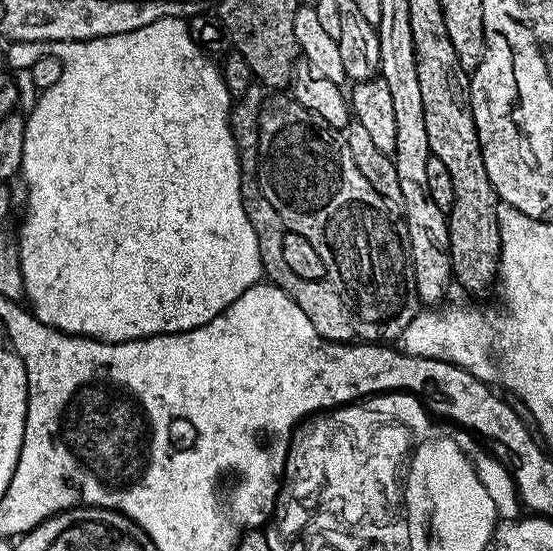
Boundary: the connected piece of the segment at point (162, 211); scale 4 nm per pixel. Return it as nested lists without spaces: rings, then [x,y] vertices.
[[[166,17],[157,23],[149,23],[149,27],[141,27],[141,31],[129,31],[125,35],[109,35],[92,41],[64,41],[54,46],[53,52],[63,62],[61,79],[53,83],[53,87],[42,90],[38,94],[39,102],[26,114],[25,151],[23,152],[23,168],[21,178],[27,188],[27,214],[23,217],[23,226],[18,226],[19,254],[21,255],[21,279],[25,279],[23,297],[29,302],[33,316],[41,323],[53,327],[62,333],[72,333],[74,337],[92,337],[95,341],[121,343],[122,341],[140,341],[142,337],[161,337],[164,333],[184,333],[190,329],[209,323],[217,315],[225,312],[232,303],[249,287],[260,284],[264,280],[261,259],[257,251],[257,235],[253,235],[253,227],[249,223],[249,215],[245,215],[245,207],[241,203],[241,175],[239,174],[239,148],[235,146],[235,137],[231,133],[231,107],[233,98],[223,78],[220,66],[215,65],[210,56],[199,48],[199,44],[191,38],[190,24],[182,17]]]

